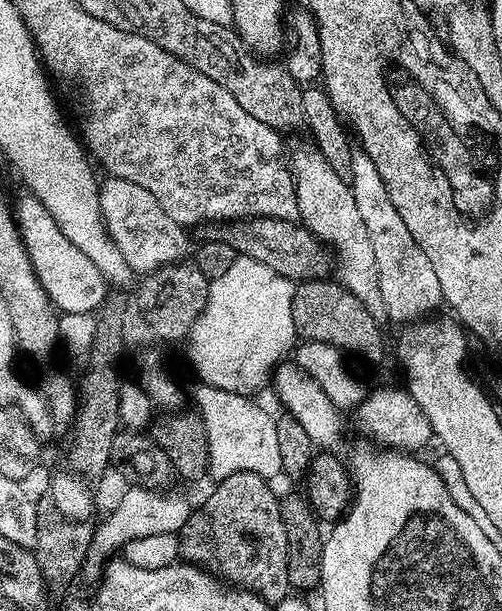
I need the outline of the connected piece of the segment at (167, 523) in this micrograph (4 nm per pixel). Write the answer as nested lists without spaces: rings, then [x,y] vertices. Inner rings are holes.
[[[129,485],[121,495],[121,500],[113,507],[113,512],[105,520],[96,524],[93,532],[92,558],[105,561],[114,553],[120,552],[126,543],[135,541],[139,537],[151,537],[159,533],[177,535],[187,525],[191,514],[191,506],[174,489],[154,489],[138,485]]]

